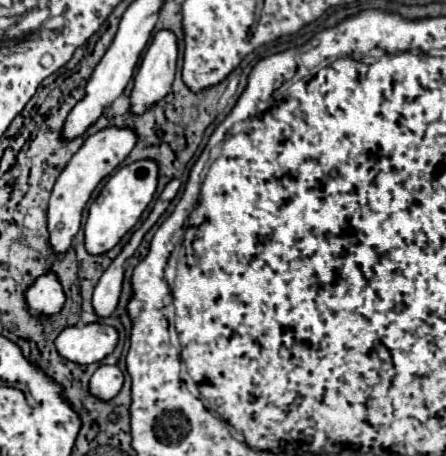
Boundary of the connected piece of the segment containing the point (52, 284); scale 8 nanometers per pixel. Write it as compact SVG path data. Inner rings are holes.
M53 273L39 277L27 291L27 305L33 315L59 313L65 303L65 293Z

